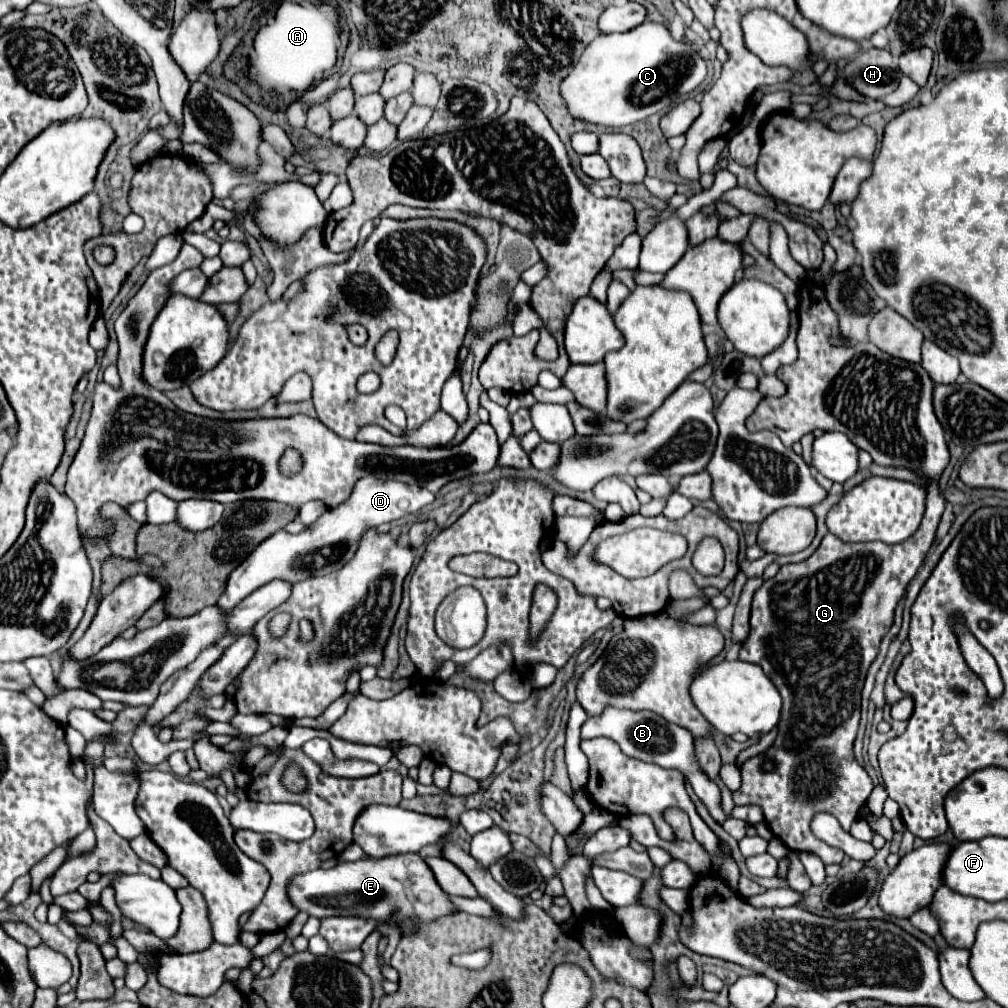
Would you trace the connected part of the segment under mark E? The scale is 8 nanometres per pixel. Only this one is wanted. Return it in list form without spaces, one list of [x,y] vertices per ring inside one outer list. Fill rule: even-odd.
[[[398,854],[390,858],[368,858],[358,862],[342,862],[330,870],[314,870],[298,874],[288,888],[288,898],[292,906],[308,916],[364,916],[376,918],[380,922],[400,922],[408,916],[418,916],[418,920],[428,922],[432,918],[458,912],[448,896],[442,892],[434,880],[432,870],[418,854]]]

